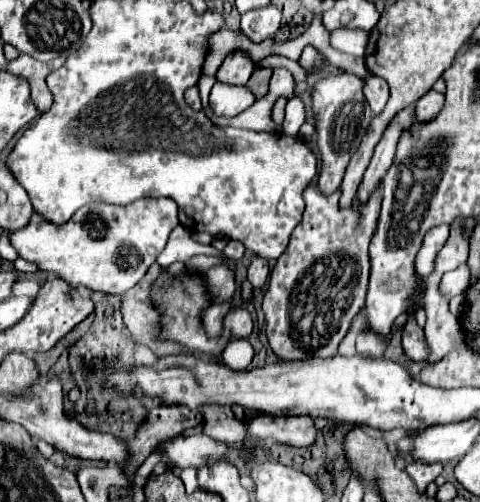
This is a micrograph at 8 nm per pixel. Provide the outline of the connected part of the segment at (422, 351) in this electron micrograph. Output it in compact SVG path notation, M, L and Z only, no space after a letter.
M410 319L402 331L402 347L404 347L404 355L410 361L416 363L424 363L430 357L430 347L424 335L424 329L416 325L414 319Z

